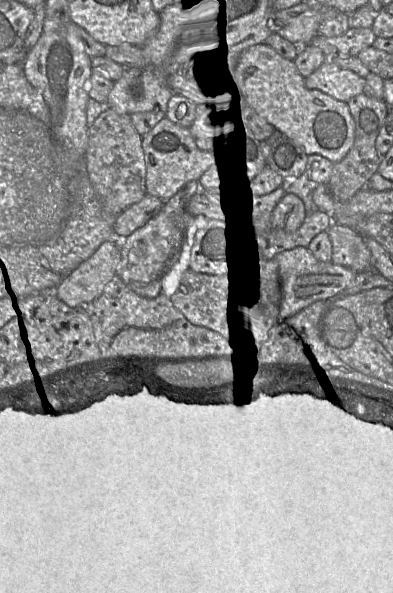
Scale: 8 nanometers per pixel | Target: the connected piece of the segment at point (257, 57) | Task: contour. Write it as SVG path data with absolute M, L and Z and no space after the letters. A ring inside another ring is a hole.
M266 43L250 47L240 61L238 89L253 104L259 116L300 145L307 155L320 155L340 162L355 140L355 123L348 103L315 89L308 89L294 61L277 53Z

